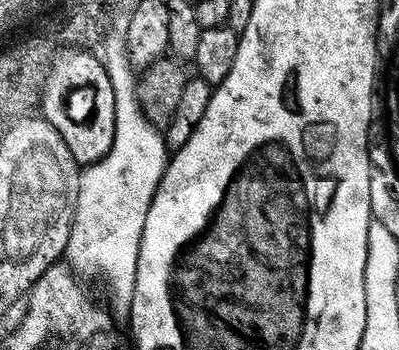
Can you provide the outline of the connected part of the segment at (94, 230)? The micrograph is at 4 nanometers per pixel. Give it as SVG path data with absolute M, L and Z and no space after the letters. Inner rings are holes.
M117 68L108 70L117 107L115 142L107 158L88 165L82 171L77 213L65 258L68 265L82 277L99 274L109 276L110 290L127 308L133 303L137 285L147 214L151 214L153 199L161 179L165 177L165 169L169 167L171 153L162 129L157 129L141 109L143 100L136 96L134 85L137 76L125 80L125 76L135 74L134 69L127 72L117 72Z

